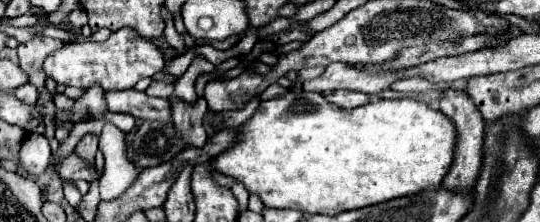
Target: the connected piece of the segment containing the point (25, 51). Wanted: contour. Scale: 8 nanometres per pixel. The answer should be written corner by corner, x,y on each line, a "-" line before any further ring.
33,38
21,46
17,46
19,54
19,68
29,76
29,84
33,84
37,90
45,88
45,72
43,72
43,62
45,58
55,50
63,46
61,40
55,38

